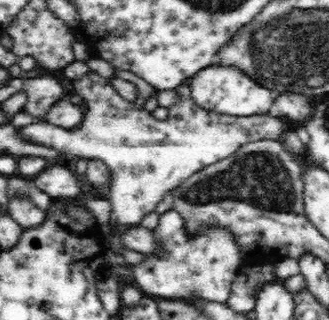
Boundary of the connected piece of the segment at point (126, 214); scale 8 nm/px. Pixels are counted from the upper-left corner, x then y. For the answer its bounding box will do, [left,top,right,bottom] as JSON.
[16,71,288,260]

